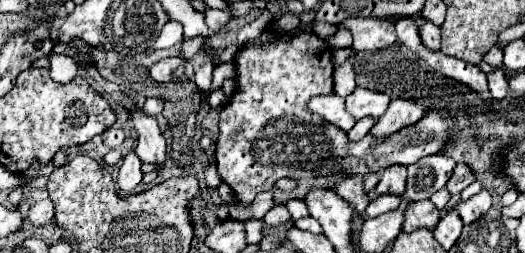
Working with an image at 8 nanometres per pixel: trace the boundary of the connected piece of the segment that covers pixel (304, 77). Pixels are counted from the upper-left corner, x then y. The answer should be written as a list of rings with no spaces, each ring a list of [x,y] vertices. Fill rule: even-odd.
[[[307,32],[297,36],[271,34],[273,44],[261,48],[257,46],[259,40],[251,40],[235,56],[237,92],[219,118],[217,170],[241,204],[247,206],[255,194],[263,190],[273,192],[275,204],[305,198],[309,188],[333,188],[339,176],[379,172],[391,164],[415,164],[423,156],[437,154],[447,142],[455,124],[447,118],[447,112],[435,112],[433,108],[417,124],[387,140],[375,142],[371,136],[365,136],[359,142],[349,142],[345,132],[307,108],[311,96],[329,94],[333,90],[331,46]],[[279,178],[295,180],[297,188],[291,192],[277,188],[275,182]]]

